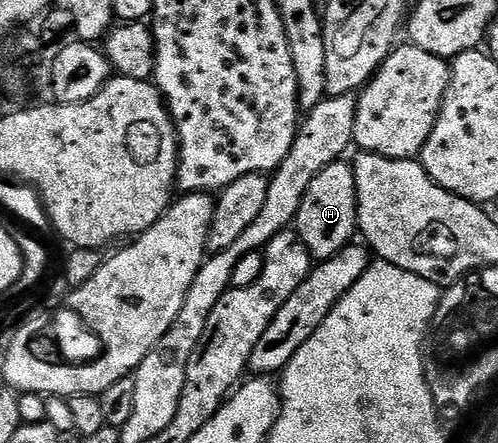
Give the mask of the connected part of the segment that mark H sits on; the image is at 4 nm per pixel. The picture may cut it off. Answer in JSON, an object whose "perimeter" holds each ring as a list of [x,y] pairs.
{"perimeter":[[[340,159],[329,163],[305,191],[301,207],[295,216],[294,232],[305,243],[307,252],[316,262],[327,261],[337,255],[346,245],[356,240],[359,220],[357,219],[357,187],[355,186],[355,166]]]}

